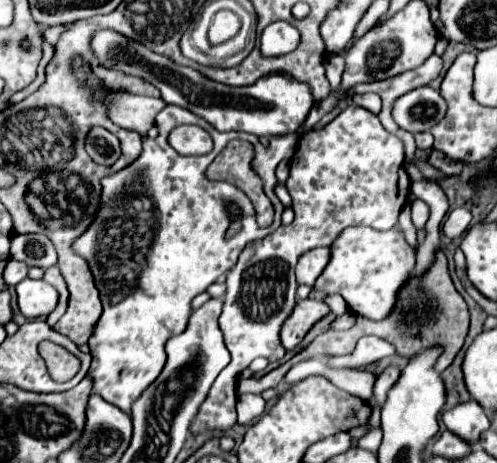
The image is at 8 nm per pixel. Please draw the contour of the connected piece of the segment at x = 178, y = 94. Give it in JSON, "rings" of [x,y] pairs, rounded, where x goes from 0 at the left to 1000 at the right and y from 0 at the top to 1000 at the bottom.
{"rings":[[[197,67],[185,84],[185,106],[209,145],[278,162],[298,179],[314,184],[334,222],[370,231],[419,266],[427,266],[439,283],[495,283],[515,296],[551,296],[592,287],[620,253],[632,214],[624,205],[624,188],[600,179],[592,166],[575,158],[547,158],[519,171],[495,188],[459,188],[447,179],[431,179],[414,171],[406,158],[386,145],[370,145],[350,136],[330,119],[314,119],[282,93],[254,84],[233,67]]]}

